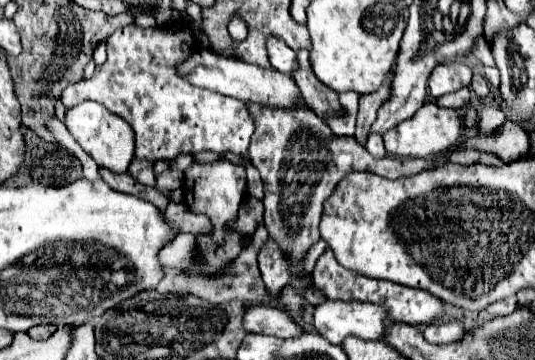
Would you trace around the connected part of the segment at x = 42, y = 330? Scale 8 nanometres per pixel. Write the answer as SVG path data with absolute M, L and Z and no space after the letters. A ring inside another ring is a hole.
M36 325L36 327L28 329L28 335L30 335L32 339L36 339L36 341L44 341L44 339L48 339L54 331L56 331L54 325Z

